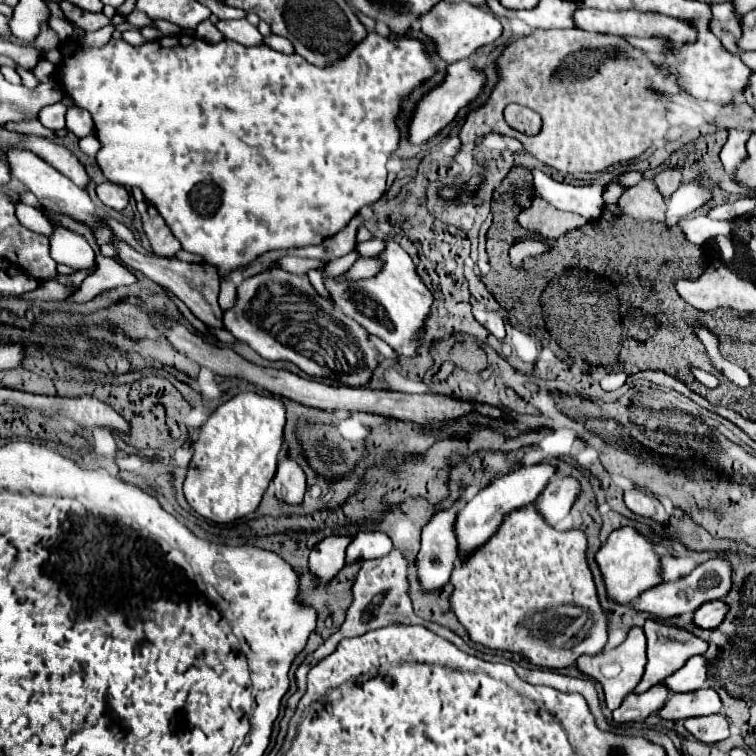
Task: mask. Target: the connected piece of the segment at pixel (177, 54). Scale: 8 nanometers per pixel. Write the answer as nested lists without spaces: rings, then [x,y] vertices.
[[[374,32],[368,34],[364,42],[360,42],[360,46],[356,46],[356,50],[352,50],[344,60],[340,60],[340,64],[332,64],[332,68],[316,68],[296,54],[286,56],[268,48],[266,44],[256,48],[242,48],[232,40],[208,44],[188,34],[162,36],[142,46],[130,46],[124,40],[114,38],[100,48],[82,48],[78,46],[78,42],[66,42],[60,50],[64,60],[56,72],[56,80],[62,88],[68,90],[76,106],[88,110],[94,118],[96,138],[102,144],[96,154],[96,162],[104,178],[124,188],[140,188],[144,198],[158,208],[170,232],[180,240],[182,250],[198,254],[202,258],[200,264],[214,266],[220,278],[230,276],[234,270],[242,270],[266,252],[322,244],[326,238],[338,234],[362,206],[378,200],[386,190],[388,154],[396,150],[400,140],[400,132],[396,126],[400,114],[400,100],[406,98],[412,88],[416,88],[434,74],[434,66],[424,54],[424,46],[418,40],[390,40]]]

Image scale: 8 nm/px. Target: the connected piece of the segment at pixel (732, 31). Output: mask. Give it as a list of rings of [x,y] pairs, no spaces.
[[[728,2],[712,6],[712,22],[710,30],[720,38],[720,42],[730,50],[738,52],[736,40],[740,38],[740,16],[734,16],[732,6]]]

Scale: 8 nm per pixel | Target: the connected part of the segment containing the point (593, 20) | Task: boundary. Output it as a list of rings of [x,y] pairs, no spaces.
[[[578,8],[572,16],[574,26],[586,32],[600,32],[600,34],[628,34],[628,36],[638,36],[638,38],[652,38],[652,36],[668,36],[678,44],[692,42],[696,38],[694,28],[688,22],[660,16],[660,14],[642,14],[642,12],[602,12],[594,8]]]

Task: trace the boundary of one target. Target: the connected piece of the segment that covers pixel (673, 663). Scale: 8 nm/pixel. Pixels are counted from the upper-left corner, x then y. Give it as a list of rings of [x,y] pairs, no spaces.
[[[648,620],[644,624],[644,634],[648,640],[648,664],[640,684],[636,686],[638,692],[646,692],[648,688],[660,684],[672,672],[676,672],[688,658],[704,654],[708,644],[686,630],[664,626]]]

